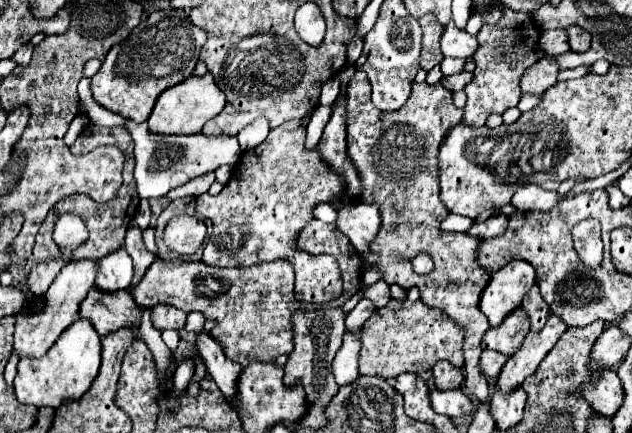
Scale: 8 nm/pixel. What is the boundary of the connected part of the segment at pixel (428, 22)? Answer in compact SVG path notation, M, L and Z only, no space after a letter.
M424 16L418 20L422 26L422 52L420 52L420 68L426 72L434 68L436 64L442 62L442 52L440 52L440 36L444 28L438 24L434 16Z

